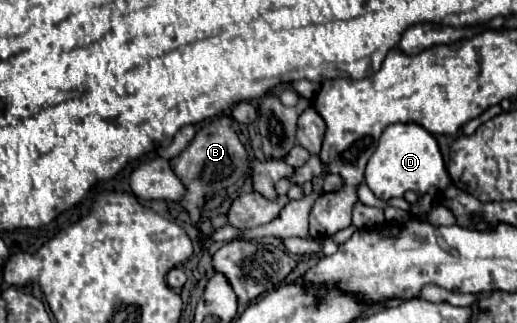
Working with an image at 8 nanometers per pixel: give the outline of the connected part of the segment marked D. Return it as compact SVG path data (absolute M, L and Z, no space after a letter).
M394 123L382 133L380 145L366 165L364 181L370 191L380 199L402 197L408 189L416 193L444 191L444 187L450 187L452 183L448 179L438 141L418 123Z

